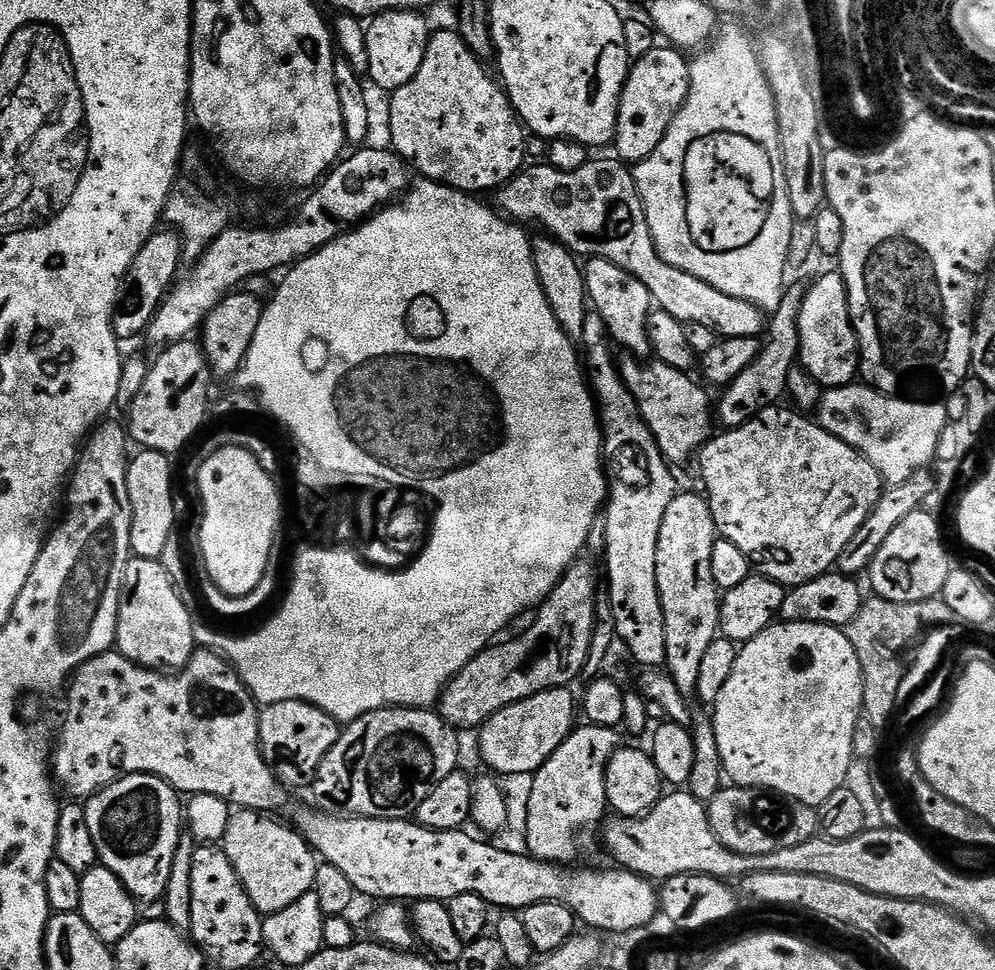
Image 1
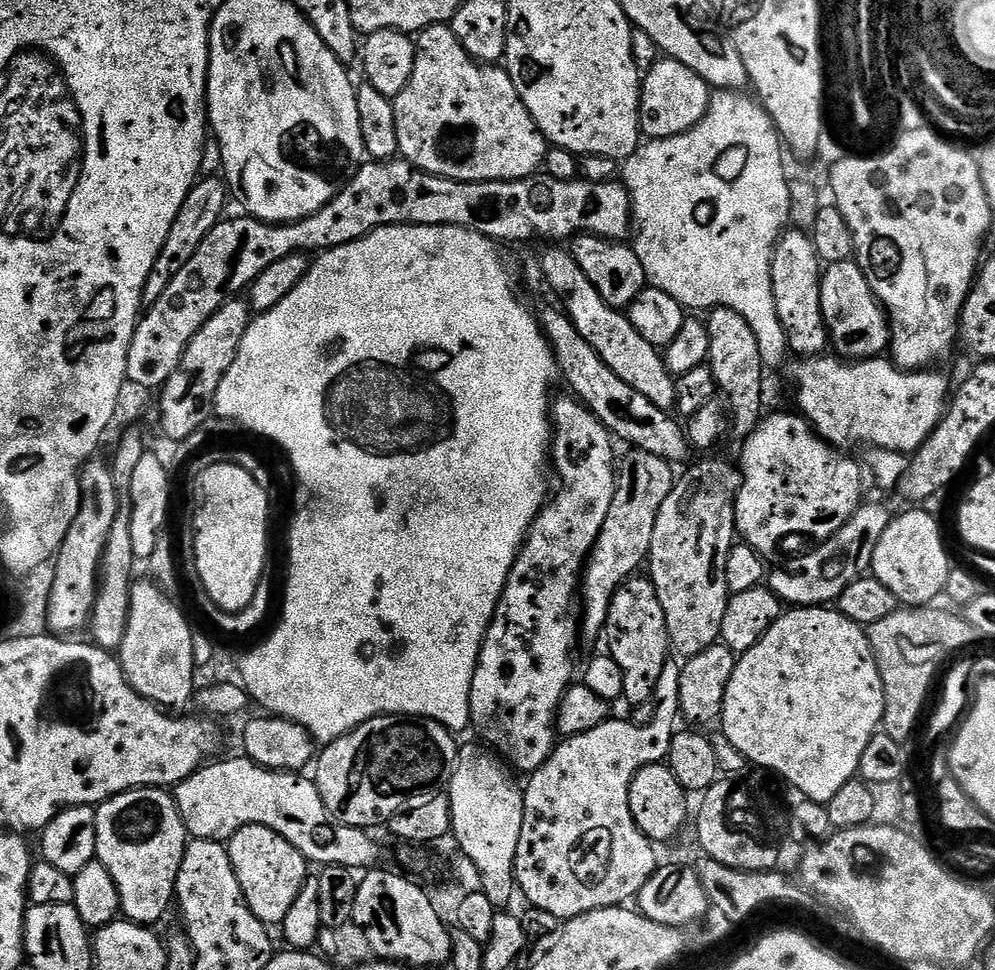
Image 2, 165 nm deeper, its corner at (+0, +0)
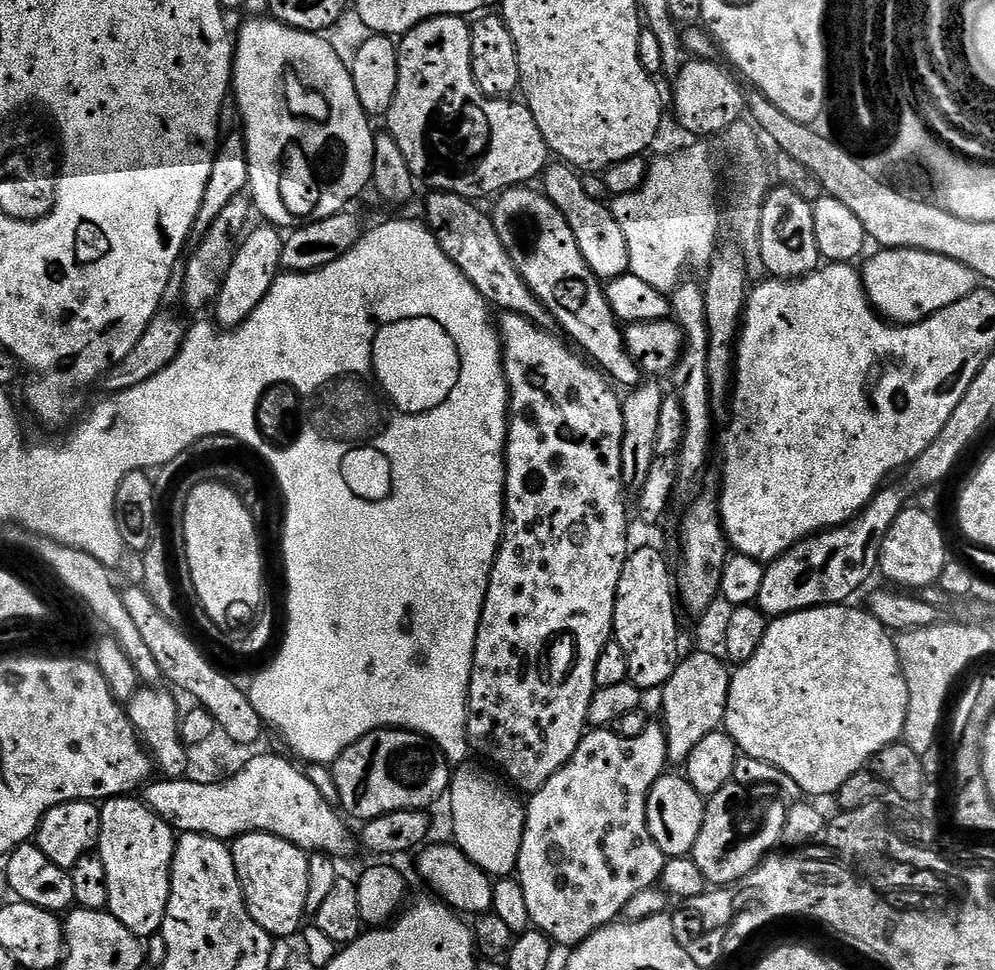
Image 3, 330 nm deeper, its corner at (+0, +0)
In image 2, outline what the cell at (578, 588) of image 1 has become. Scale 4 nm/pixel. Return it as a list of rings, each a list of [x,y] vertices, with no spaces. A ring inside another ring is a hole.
[[[633,451],[632,465],[628,473],[619,477],[614,502],[610,502],[610,510],[606,520],[602,522],[602,530],[594,542],[592,552],[588,555],[582,573],[582,583],[578,589],[579,599],[584,600],[584,621],[579,621],[578,628],[584,631],[588,640],[600,640],[606,618],[610,614],[610,602],[625,580],[632,579],[645,567],[650,554],[650,538],[654,536],[654,522],[658,520],[658,510],[662,510],[662,502],[675,486],[678,476],[673,465],[667,460],[658,458],[649,452]]]

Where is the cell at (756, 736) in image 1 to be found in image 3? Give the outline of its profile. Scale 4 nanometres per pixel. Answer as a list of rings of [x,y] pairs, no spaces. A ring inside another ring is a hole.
[[[828,604],[824,608],[807,608],[789,616],[777,616],[769,623],[766,638],[762,638],[758,650],[754,650],[754,658],[750,662],[739,665],[732,672],[730,694],[726,702],[726,714],[722,725],[723,731],[735,742],[737,749],[743,755],[760,759],[762,763],[769,763],[777,767],[782,773],[788,774],[800,787],[801,793],[812,796],[828,796],[839,792],[842,782],[850,778],[855,772],[861,771],[884,747],[897,743],[903,737],[906,710],[908,709],[908,687],[906,678],[902,674],[902,666],[898,658],[896,641],[893,633],[878,622],[863,607],[852,608],[848,604]]]

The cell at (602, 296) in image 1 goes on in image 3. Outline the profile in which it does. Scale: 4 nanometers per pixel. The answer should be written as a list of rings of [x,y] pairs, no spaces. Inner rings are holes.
[[[552,162],[544,169],[543,180],[542,191],[554,206],[558,206],[570,230],[574,230],[574,238],[578,242],[578,250],[582,250],[582,258],[586,258],[586,266],[590,266],[601,282],[629,275],[630,250],[626,246],[626,234],[622,234],[622,226],[618,226],[611,207],[602,201],[594,201],[586,194],[581,173],[563,162]]]

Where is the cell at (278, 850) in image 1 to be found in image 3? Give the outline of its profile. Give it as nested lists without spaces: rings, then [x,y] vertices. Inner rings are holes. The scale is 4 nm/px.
[[[248,832],[231,841],[232,857],[250,918],[273,938],[292,938],[306,919],[306,886],[310,886],[309,853],[277,836]]]

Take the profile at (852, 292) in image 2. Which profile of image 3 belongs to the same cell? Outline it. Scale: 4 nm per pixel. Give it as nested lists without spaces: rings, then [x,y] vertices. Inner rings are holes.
[[[880,248],[870,256],[863,261],[864,268],[859,269],[864,289],[872,307],[893,324],[920,324],[926,318],[954,306],[954,302],[962,302],[962,298],[966,298],[978,288],[977,274],[970,270],[970,266],[954,262],[954,258],[946,258],[942,254],[913,248]]]

